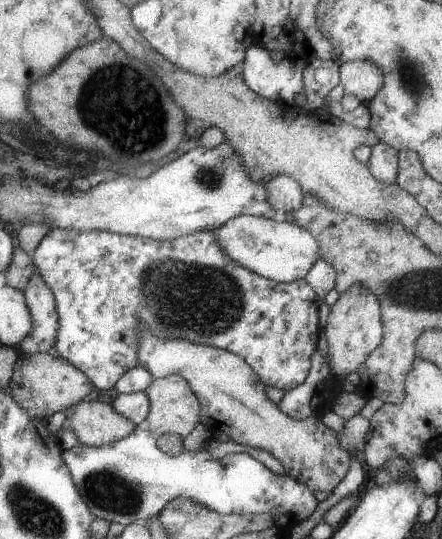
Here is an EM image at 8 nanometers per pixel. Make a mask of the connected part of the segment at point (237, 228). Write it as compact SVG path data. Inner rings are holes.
M239 215L214 229L214 237L228 257L251 272L278 283L303 279L320 258L318 241L314 235L298 224L287 221Z

